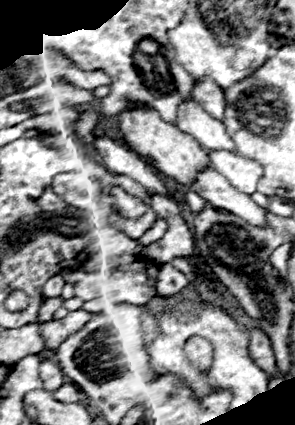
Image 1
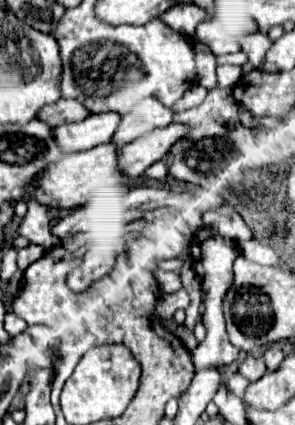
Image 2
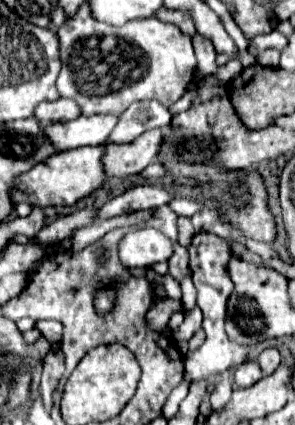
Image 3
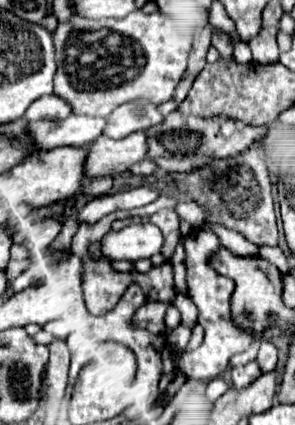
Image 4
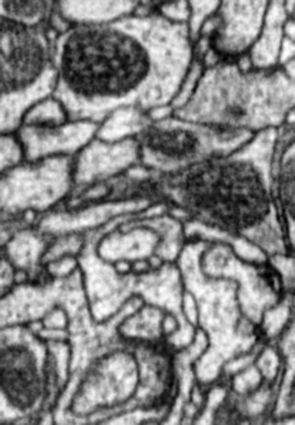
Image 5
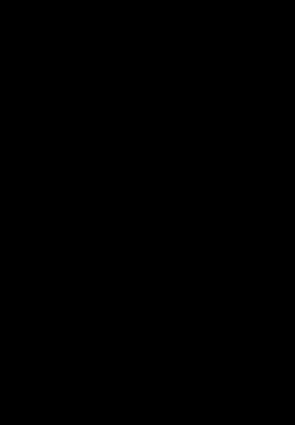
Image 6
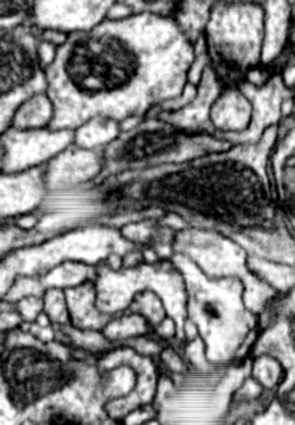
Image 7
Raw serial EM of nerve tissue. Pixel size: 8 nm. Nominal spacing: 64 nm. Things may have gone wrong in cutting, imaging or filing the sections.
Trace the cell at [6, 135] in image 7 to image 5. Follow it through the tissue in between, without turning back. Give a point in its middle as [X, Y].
[39, 143]

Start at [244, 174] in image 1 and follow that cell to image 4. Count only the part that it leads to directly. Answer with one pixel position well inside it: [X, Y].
[136, 115]

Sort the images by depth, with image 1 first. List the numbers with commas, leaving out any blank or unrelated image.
1, 2, 3, 4, 5, 7

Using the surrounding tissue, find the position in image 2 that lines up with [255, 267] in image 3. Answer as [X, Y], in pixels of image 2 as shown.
[258, 264]

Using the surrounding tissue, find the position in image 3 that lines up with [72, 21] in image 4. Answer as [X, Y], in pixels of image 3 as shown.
[74, 25]

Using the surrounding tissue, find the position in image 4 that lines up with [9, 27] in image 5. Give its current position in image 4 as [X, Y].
[7, 23]

